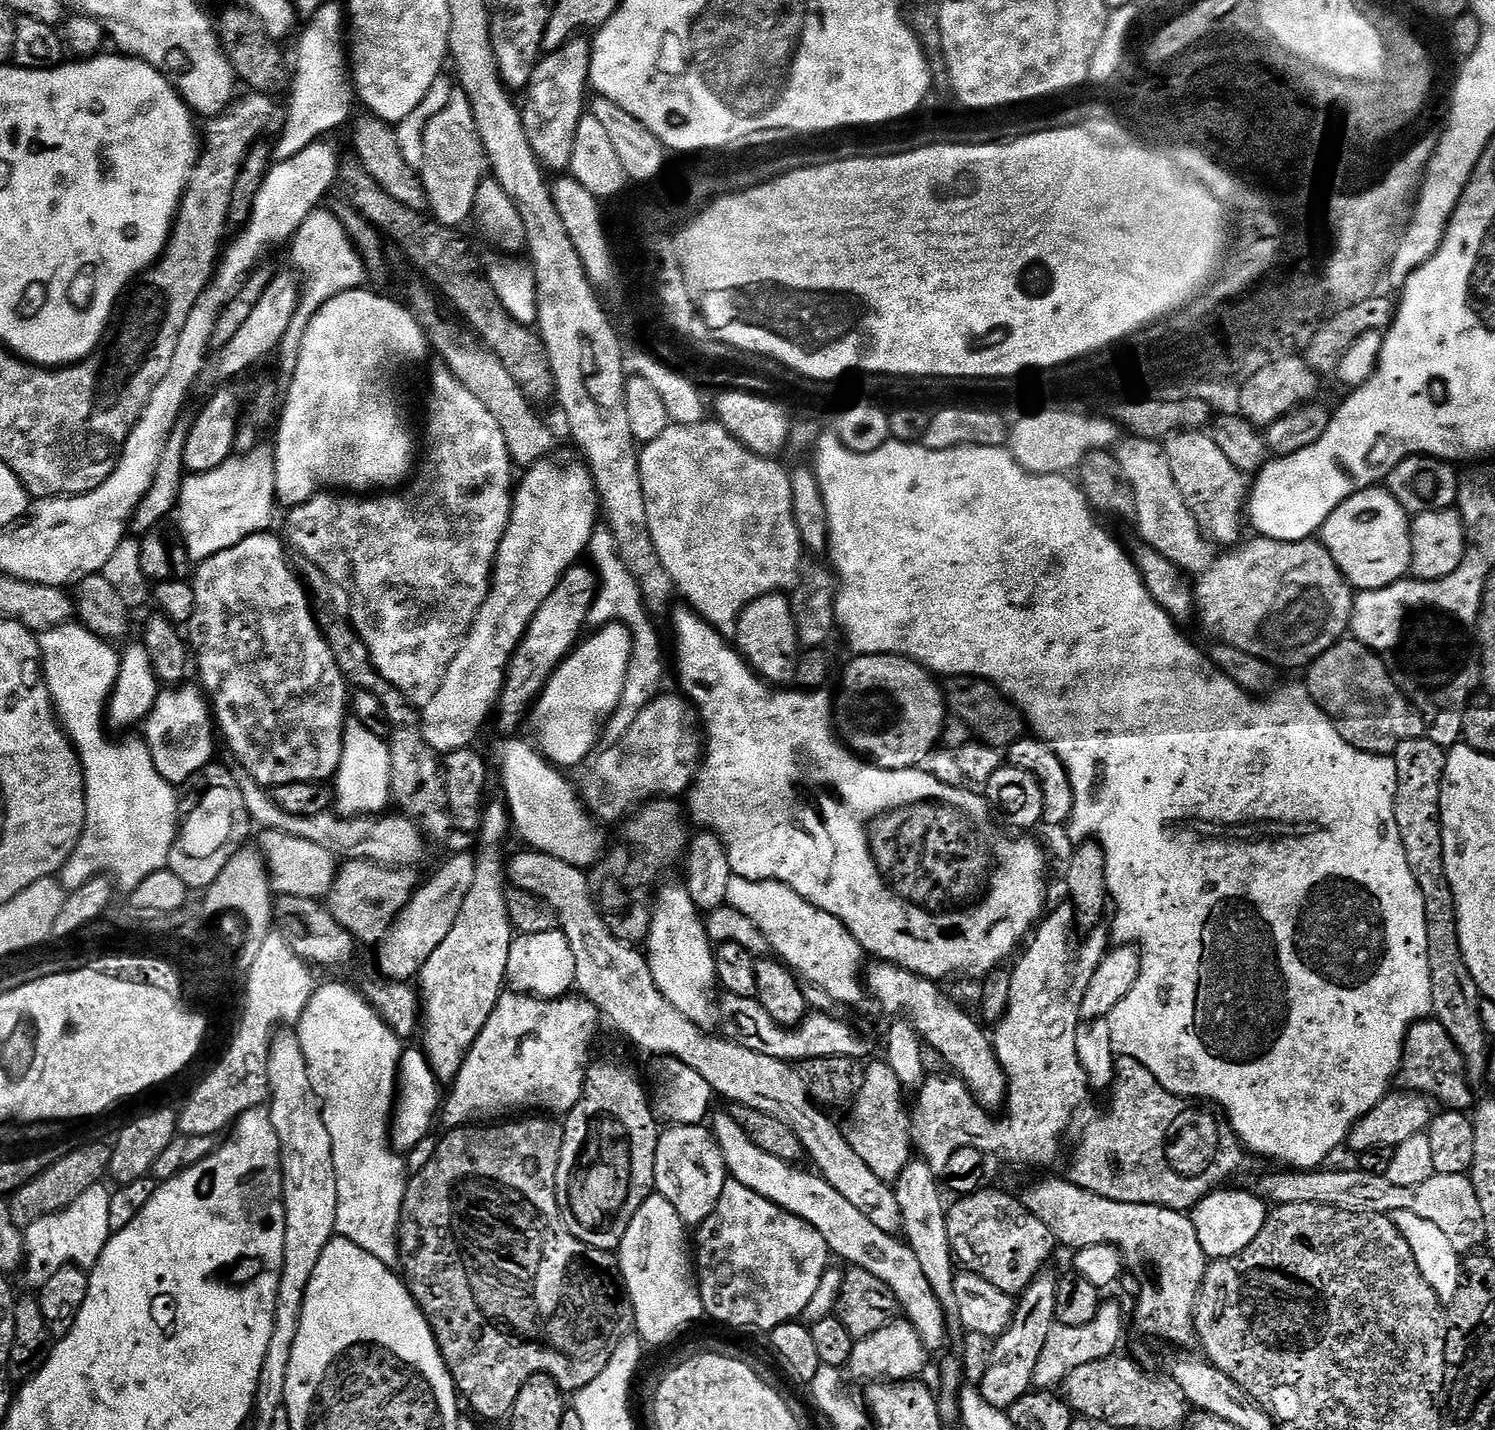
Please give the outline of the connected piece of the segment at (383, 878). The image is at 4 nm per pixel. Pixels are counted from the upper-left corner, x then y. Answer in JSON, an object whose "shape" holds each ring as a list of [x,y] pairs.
{"shape":[[[349,859],[339,865],[336,881],[332,883],[332,890],[326,897],[326,907],[332,917],[361,945],[379,945],[388,940],[392,924],[412,900],[418,887],[414,873],[412,870],[385,867],[368,860]]]}

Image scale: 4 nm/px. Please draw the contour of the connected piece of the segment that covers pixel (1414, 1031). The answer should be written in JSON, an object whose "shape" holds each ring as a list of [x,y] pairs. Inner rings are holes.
{"shape":[[[1435,1018],[1425,1019],[1408,1029],[1408,1037],[1404,1039],[1404,1059],[1400,1062],[1398,1080],[1399,1083],[1404,1083],[1401,1085],[1410,1093],[1431,1098],[1436,1102],[1441,1100],[1445,1109],[1468,1110],[1473,1107],[1472,1092],[1474,1092],[1474,1088],[1469,1084],[1467,1074],[1464,1072],[1463,1056]]]}

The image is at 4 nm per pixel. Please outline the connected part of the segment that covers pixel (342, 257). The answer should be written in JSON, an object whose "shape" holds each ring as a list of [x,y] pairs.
{"shape":[[[324,211],[311,212],[306,218],[306,222],[302,222],[302,226],[290,241],[292,264],[297,268],[295,271],[301,277],[304,275],[308,279],[308,285],[306,283],[303,285],[300,305],[294,314],[292,324],[288,328],[287,339],[289,341],[300,340],[324,304],[343,292],[350,292],[365,283],[364,268],[366,269],[366,261],[364,257],[353,244],[352,238],[345,230],[339,215],[335,211]]]}

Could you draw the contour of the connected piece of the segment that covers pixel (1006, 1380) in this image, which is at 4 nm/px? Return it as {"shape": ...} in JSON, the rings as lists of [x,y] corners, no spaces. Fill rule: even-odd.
{"shape":[[[1033,1283],[1032,1287],[1019,1297],[1014,1308],[1014,1319],[1003,1336],[995,1341],[995,1357],[979,1382],[980,1397],[995,1408],[1009,1409],[1033,1387],[1035,1367],[1038,1366],[1046,1336],[1056,1319],[1056,1297],[1053,1289],[1040,1283]]]}

